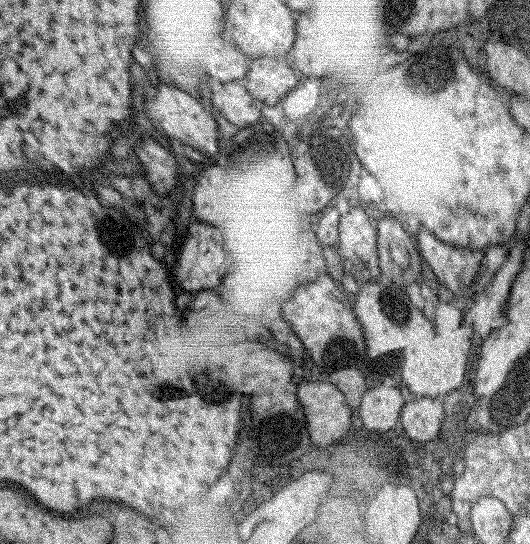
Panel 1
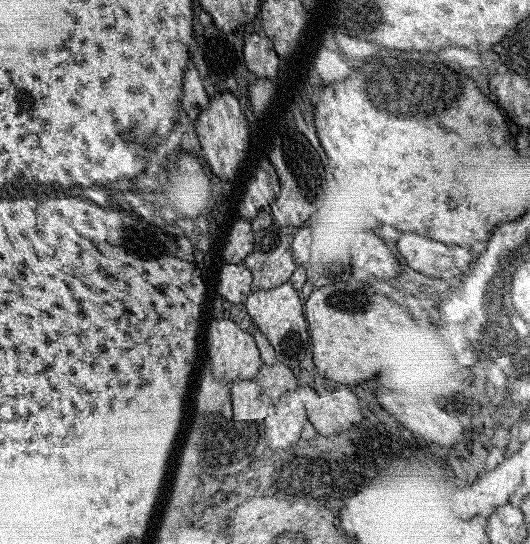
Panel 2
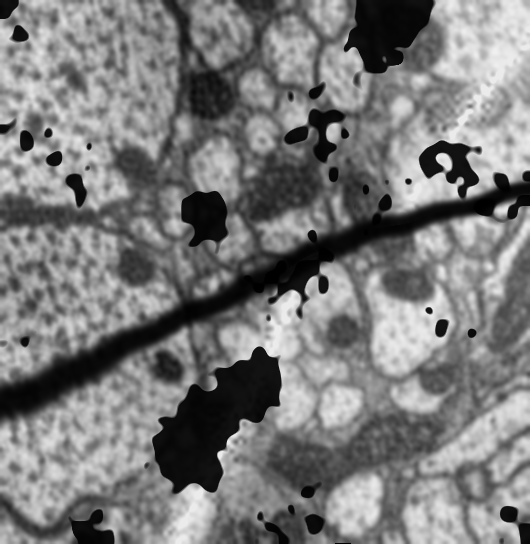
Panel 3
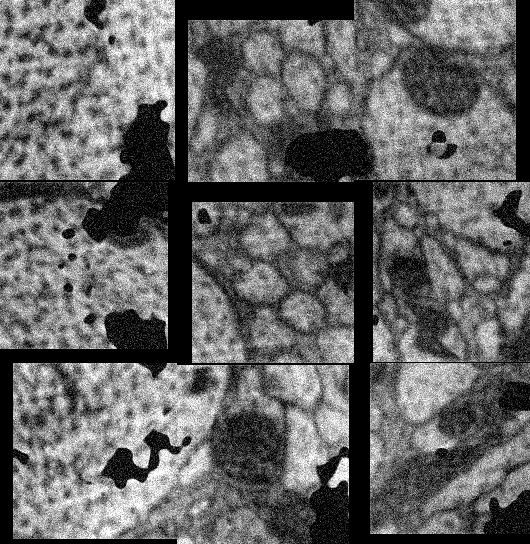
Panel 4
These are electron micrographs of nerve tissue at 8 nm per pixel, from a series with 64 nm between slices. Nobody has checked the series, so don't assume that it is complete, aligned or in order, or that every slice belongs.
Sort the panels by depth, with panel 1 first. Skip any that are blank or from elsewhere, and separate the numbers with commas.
1, 2, 3, 4

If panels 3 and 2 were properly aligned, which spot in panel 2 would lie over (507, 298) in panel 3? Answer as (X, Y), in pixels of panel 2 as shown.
(488, 322)

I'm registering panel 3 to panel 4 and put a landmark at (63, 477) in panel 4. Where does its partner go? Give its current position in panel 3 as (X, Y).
(13, 426)

